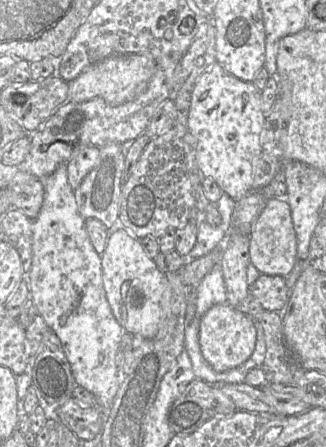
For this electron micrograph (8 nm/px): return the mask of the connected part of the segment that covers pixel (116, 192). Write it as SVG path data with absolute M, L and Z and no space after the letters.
M111 143L100 148L100 156L97 164L75 191L79 214L85 220L96 218L100 220L107 229L110 229L118 221L124 168L125 154L121 144Z

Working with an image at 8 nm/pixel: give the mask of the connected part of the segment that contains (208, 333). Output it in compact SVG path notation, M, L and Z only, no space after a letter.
M227 303L212 306L200 320L199 345L206 362L217 372L225 372L245 363L253 354L257 331L253 320Z

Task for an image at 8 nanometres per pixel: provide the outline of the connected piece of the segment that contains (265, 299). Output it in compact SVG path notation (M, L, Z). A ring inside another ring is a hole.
M261 274L249 287L250 296L256 299L265 311L282 314L290 298L286 277Z

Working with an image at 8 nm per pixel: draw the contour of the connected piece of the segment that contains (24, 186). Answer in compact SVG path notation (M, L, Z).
M19 172L5 190L11 209L22 211L30 220L37 217L44 200L44 187L40 179Z

